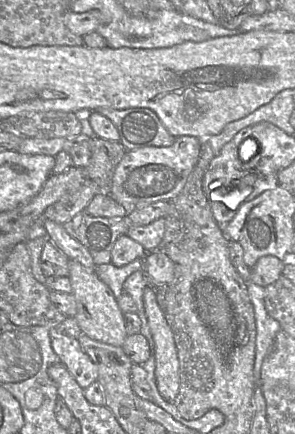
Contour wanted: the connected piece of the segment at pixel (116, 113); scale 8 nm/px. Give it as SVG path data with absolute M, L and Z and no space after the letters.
M99 108L96 111L113 122L120 135L119 141L127 151L149 146L169 147L175 142L176 137L168 132L157 114L149 108Z

